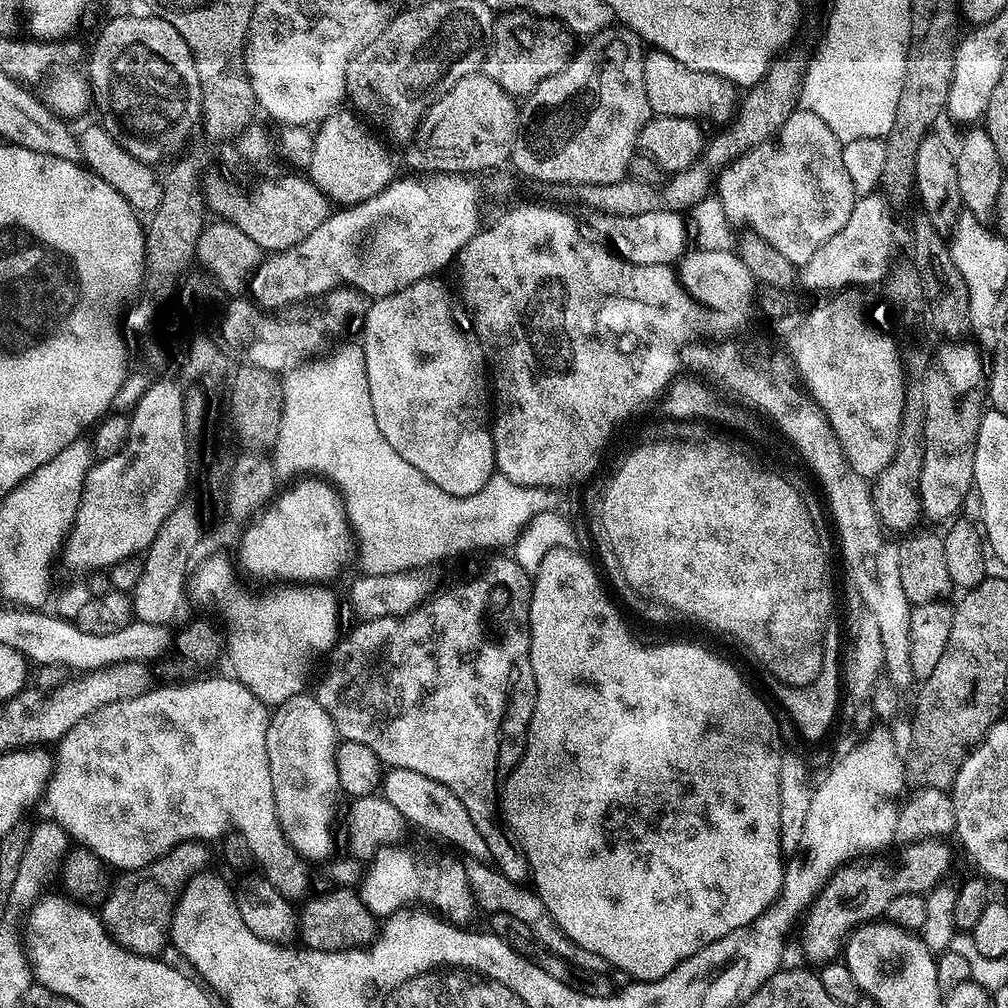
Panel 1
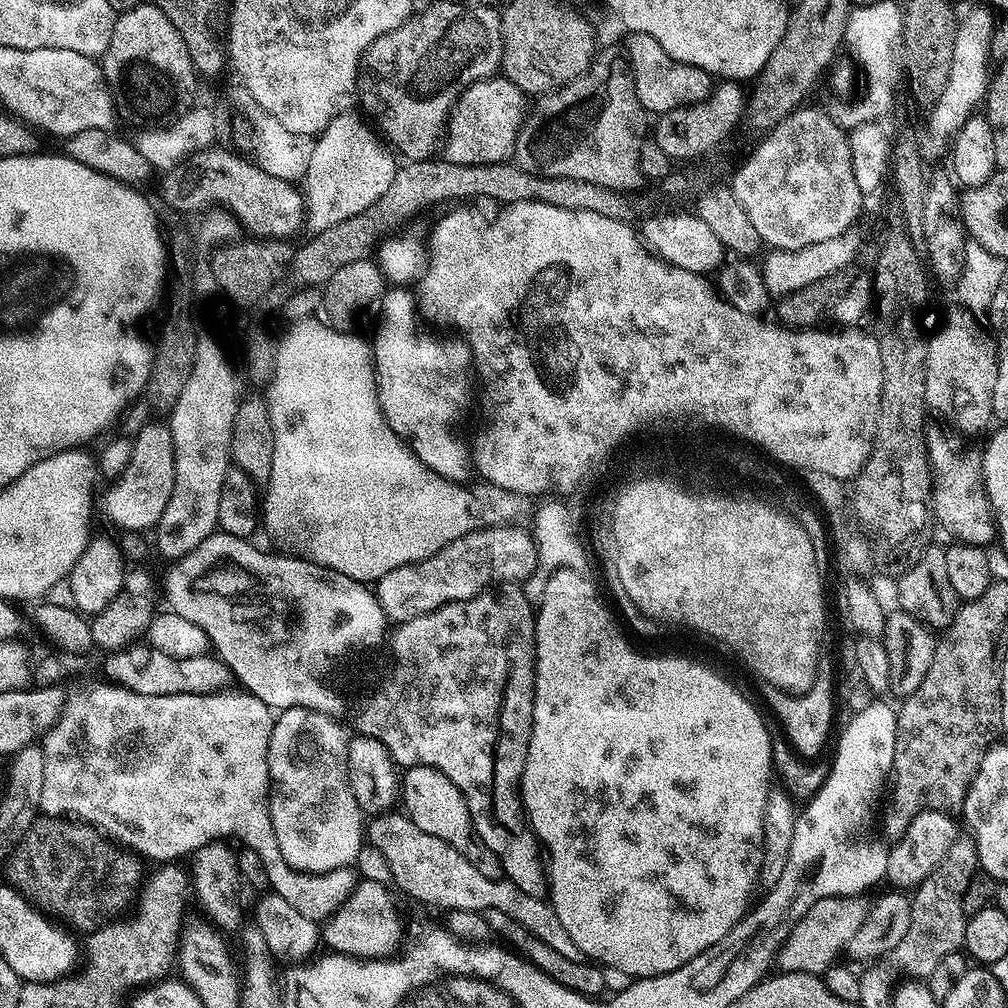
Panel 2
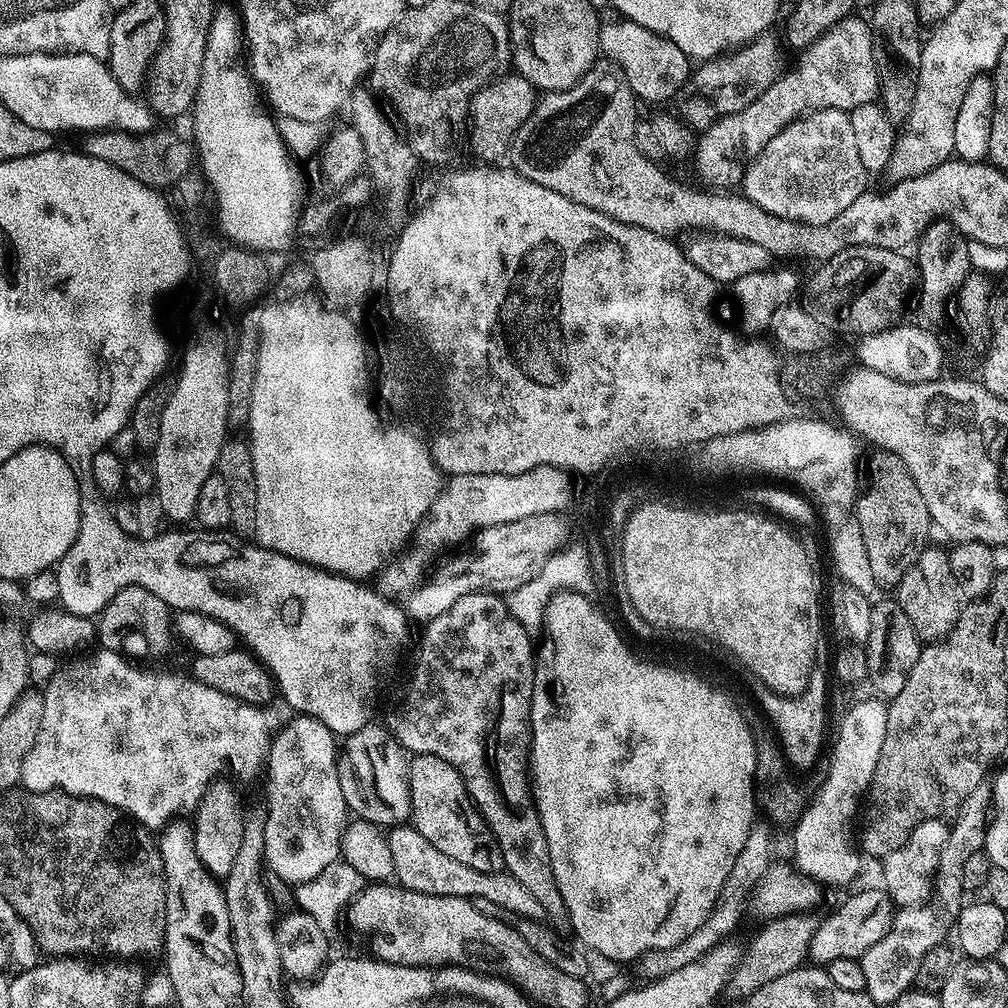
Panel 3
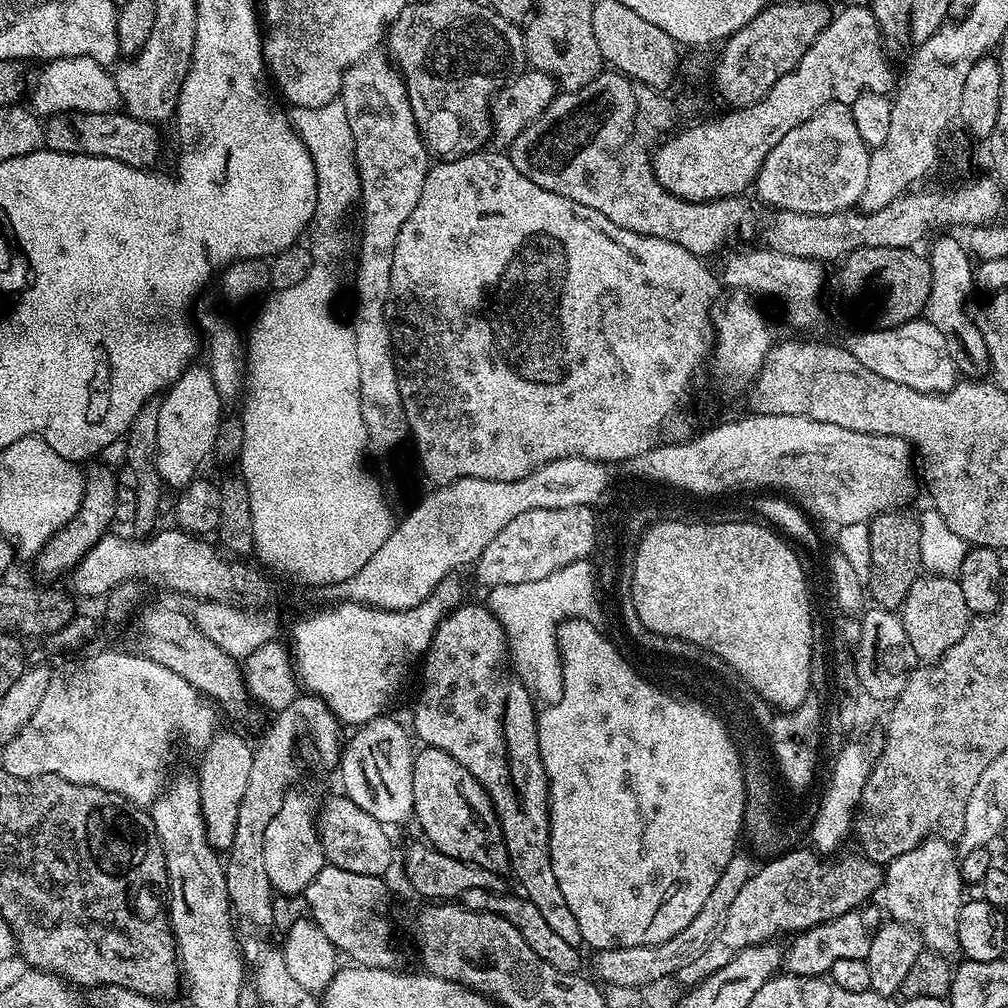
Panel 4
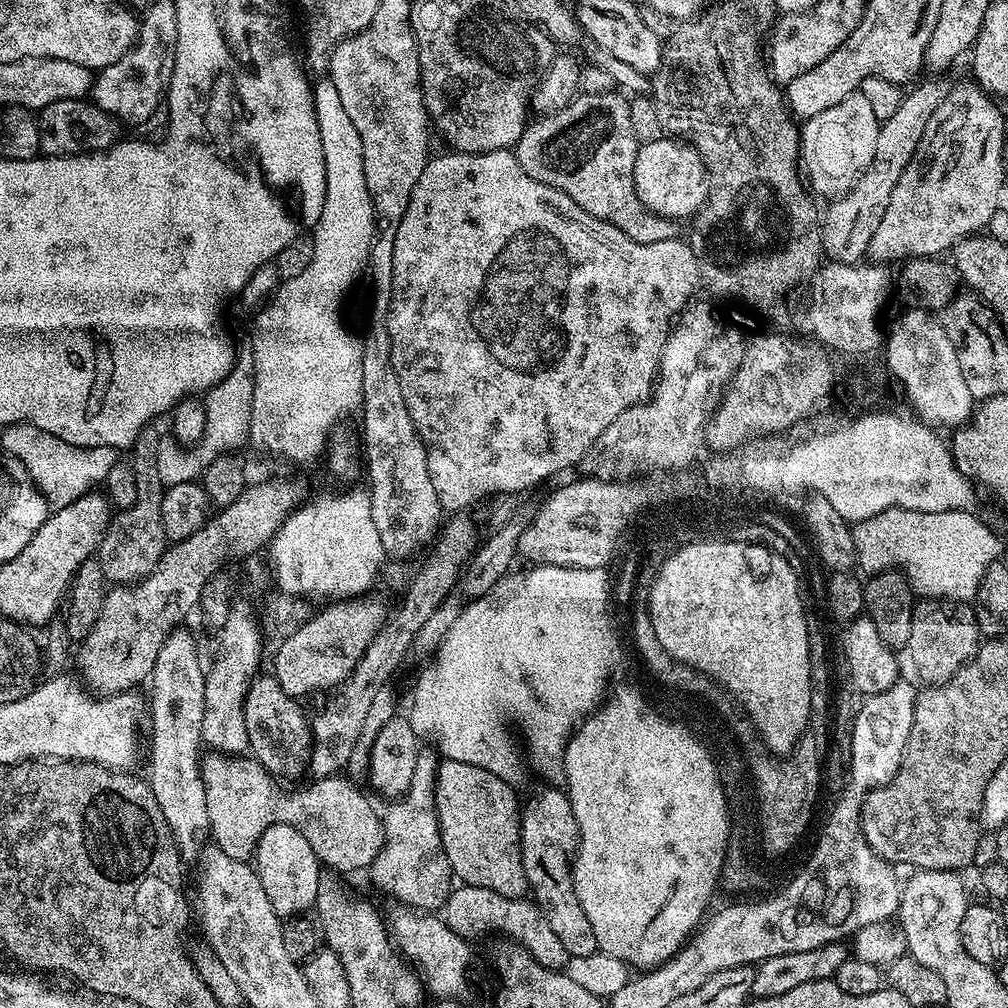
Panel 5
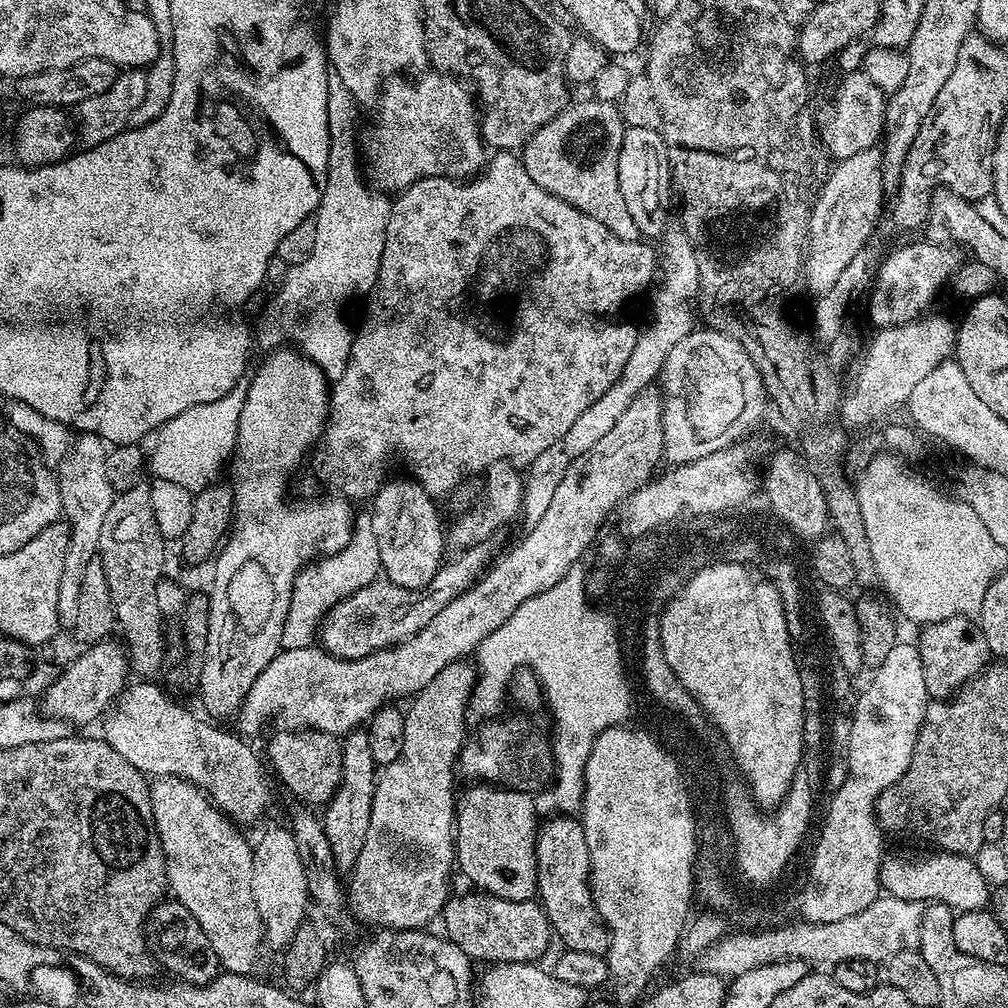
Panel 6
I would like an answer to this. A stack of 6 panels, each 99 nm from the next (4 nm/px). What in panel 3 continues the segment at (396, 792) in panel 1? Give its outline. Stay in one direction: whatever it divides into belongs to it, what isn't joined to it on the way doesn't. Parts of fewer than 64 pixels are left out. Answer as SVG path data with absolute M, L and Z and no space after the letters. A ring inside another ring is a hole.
M437 756L411 757L408 765L408 793L410 794L411 827L434 842L442 854L450 854L462 866L479 872L503 872L504 859L498 850L498 842L484 823L484 817L472 803L460 772Z

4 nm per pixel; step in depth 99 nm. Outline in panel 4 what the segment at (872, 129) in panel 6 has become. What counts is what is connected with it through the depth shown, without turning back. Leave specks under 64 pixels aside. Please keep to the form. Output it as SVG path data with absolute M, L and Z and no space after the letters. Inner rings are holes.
M835 102L827 104L821 112L815 112L806 122L794 126L770 154L756 175L754 192L765 205L775 209L785 208L787 212L805 212L806 214L830 214L843 212L859 205L862 190L866 190L866 178L870 174L870 149L862 142L858 126L854 126L854 114L847 104Z

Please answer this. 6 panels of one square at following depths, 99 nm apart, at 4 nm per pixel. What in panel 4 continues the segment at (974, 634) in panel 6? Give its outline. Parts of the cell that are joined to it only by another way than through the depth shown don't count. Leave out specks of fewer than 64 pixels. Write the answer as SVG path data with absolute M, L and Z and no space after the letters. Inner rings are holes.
M935 574L917 576L904 600L902 619L906 626L906 638L910 638L910 646L914 646L917 661L935 662L943 658L946 650L950 650L950 646L954 646L954 642L958 642L968 629L970 613L959 579Z

